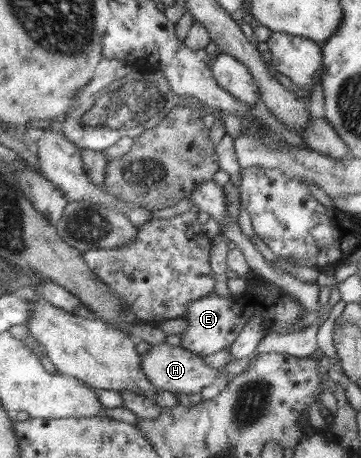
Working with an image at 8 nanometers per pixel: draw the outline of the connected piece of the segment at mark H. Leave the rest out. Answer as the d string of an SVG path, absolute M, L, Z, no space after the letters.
M161 342L150 347L147 353L140 357L141 371L144 376L158 389L180 394L197 393L203 387L218 382L217 369L207 367L203 358L183 349Z

